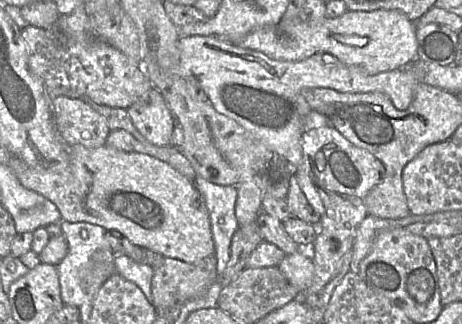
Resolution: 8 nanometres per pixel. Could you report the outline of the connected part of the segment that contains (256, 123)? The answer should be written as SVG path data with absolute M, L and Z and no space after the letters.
M213 35L180 37L177 49L175 74L197 79L208 95L209 102L219 113L235 120L270 154L284 158L308 202L321 216L324 213L323 202L311 176L301 167L304 120L312 111L303 96L303 90L330 88L349 93L381 92L389 97L397 109L406 110L420 82L411 66L372 74L361 67L344 63L331 54L315 54L297 61L278 60Z

